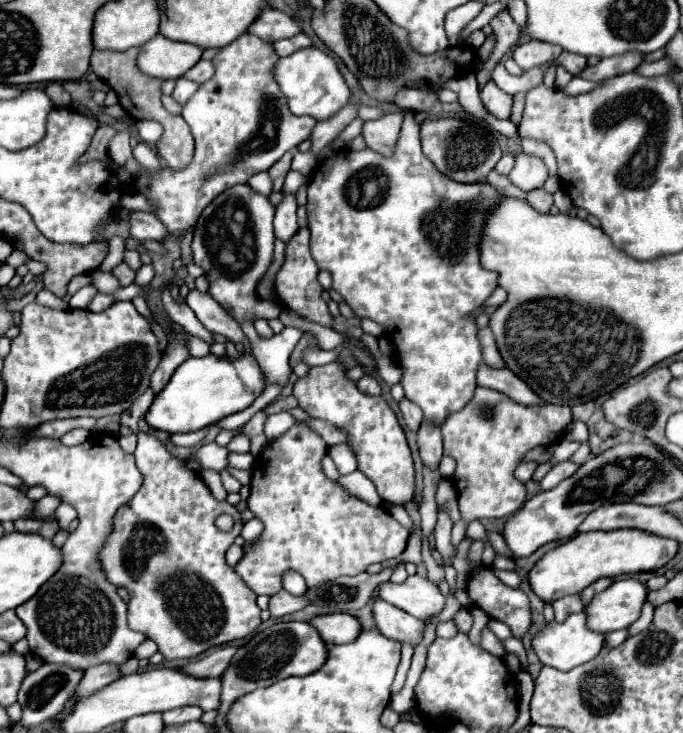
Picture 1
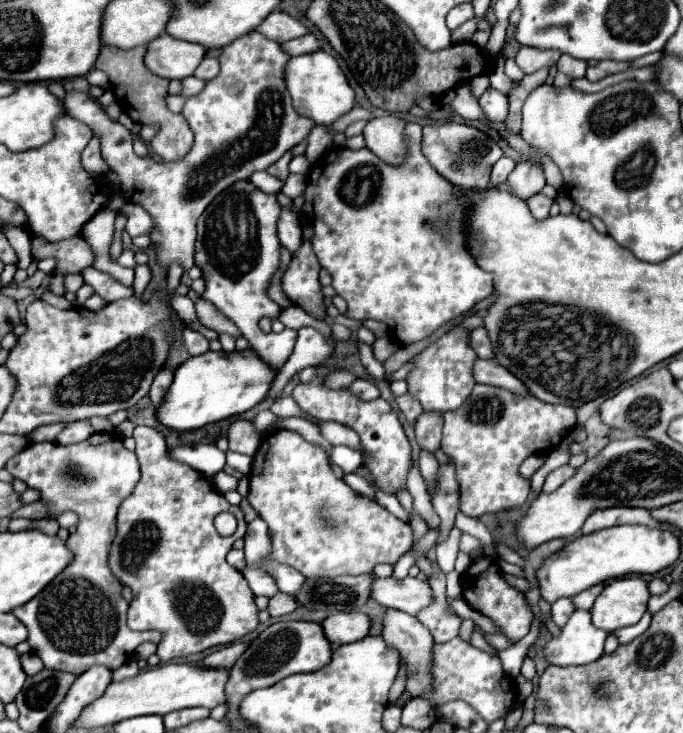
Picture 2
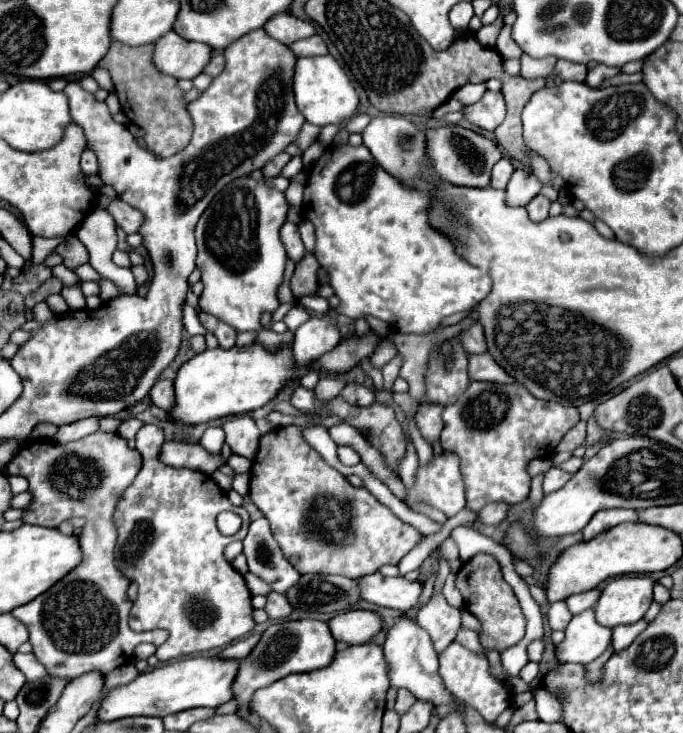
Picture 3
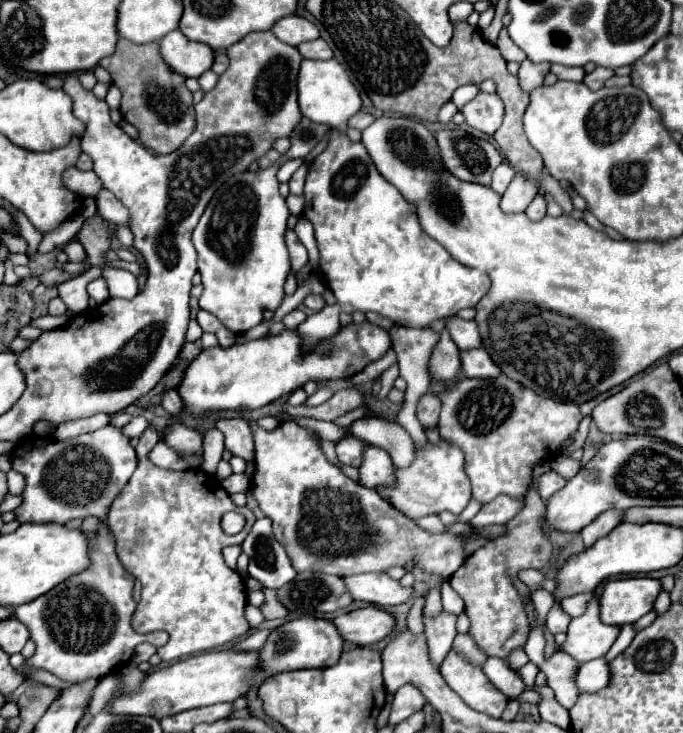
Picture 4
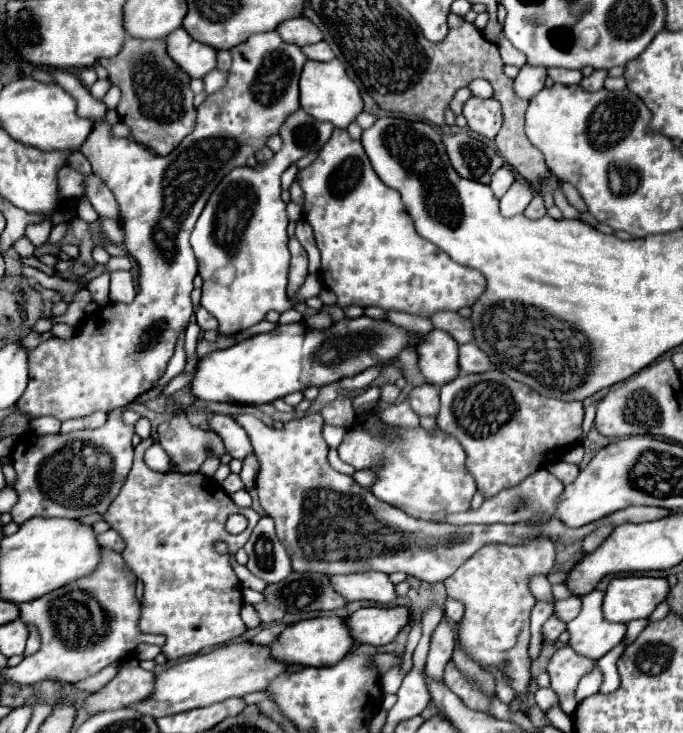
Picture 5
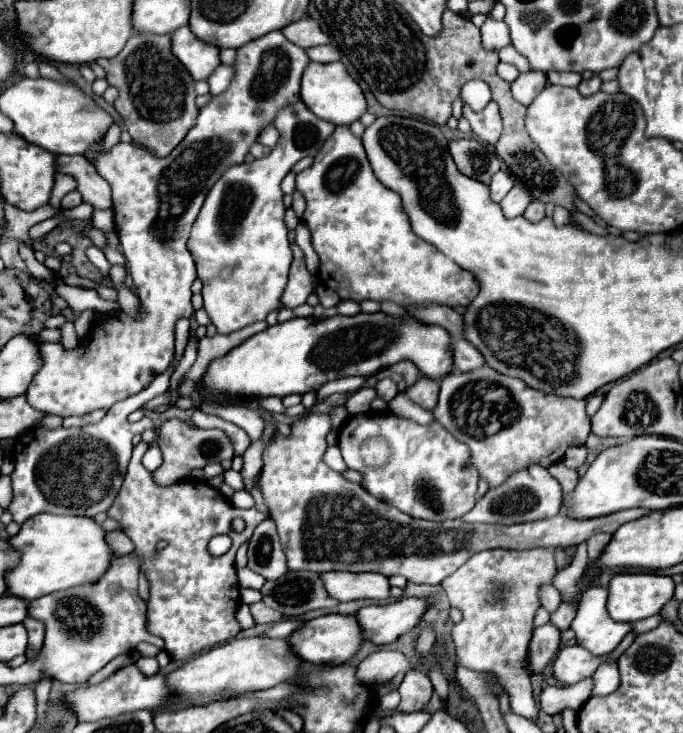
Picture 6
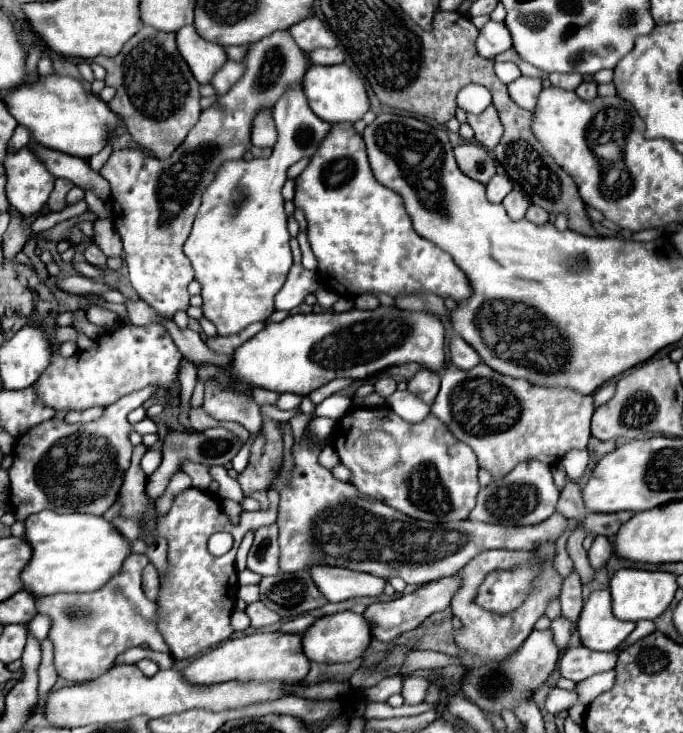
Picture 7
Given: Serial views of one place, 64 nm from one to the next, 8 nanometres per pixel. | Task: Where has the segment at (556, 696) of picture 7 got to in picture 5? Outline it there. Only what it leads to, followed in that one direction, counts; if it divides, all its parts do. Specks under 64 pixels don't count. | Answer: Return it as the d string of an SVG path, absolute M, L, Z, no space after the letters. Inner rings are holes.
M596 666L588 676L584 676L584 678L578 682L578 688L576 688L576 692L574 692L576 702L582 700L582 698L588 698L588 696L592 696L592 694L596 694L598 688L600 688L600 684L602 684L602 674L600 674L600 670L598 670L598 666ZM540 688L538 692L536 692L536 704L546 712L548 708L552 708L552 706L558 706L558 700L556 700L556 694L554 692L550 692L550 688Z

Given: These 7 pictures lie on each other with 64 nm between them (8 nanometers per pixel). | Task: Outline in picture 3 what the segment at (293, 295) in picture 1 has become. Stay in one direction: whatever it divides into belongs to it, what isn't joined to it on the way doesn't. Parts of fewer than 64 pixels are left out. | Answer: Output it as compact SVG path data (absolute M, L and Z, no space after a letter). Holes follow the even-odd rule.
M306 254L294 270L294 276L290 280L292 292L296 298L300 296L308 296L308 294L316 294L318 288L318 280L316 280L316 270L318 270L318 262L312 254Z

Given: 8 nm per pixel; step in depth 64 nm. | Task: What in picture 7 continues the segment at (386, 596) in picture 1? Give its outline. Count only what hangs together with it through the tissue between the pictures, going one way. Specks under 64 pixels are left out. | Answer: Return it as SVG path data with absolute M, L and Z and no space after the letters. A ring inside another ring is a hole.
M324 564L310 566L308 572L328 602L342 602L358 596L380 596L386 584L382 578L372 574Z

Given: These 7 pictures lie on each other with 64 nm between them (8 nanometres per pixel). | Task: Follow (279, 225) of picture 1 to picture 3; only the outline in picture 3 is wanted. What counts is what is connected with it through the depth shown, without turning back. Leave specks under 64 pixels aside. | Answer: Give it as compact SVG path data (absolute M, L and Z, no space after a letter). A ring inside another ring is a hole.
M286 222L286 224L282 226L282 230L280 230L280 236L282 236L282 242L284 242L284 246L286 246L288 256L290 256L294 262L300 262L300 260L304 258L304 254L306 254L306 248L304 248L304 244L302 244L302 240L300 240L300 234L298 234L296 224Z

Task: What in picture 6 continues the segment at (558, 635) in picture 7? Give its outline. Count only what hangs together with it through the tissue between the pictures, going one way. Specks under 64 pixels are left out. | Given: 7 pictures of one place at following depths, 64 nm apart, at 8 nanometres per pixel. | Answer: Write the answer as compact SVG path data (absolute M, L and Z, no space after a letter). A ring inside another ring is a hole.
M562 602L562 604L560 604L560 608L552 614L550 622L552 622L552 624L556 624L556 628L558 628L560 632L564 632L564 630L568 630L568 628L570 628L570 622L574 620L574 616L576 616L576 608L574 608L572 604Z

